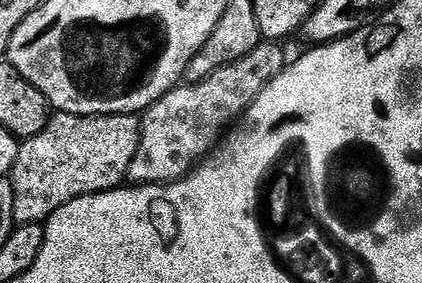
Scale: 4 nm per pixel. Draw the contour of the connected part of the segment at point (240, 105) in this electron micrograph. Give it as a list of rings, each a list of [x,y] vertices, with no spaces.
[[[262,43],[250,55],[214,71],[202,83],[181,84],[145,109],[140,117],[138,151],[127,180],[136,187],[166,186],[187,177],[215,150],[230,126],[239,122],[256,96],[284,70],[286,58],[280,48],[276,43]]]

